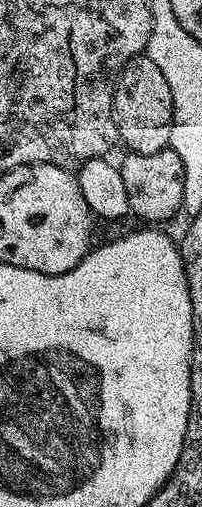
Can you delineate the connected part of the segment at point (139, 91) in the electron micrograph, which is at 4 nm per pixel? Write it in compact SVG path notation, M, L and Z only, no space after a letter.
M143 53L137 55L135 59L129 59L126 64L122 66L122 71L118 74L116 86L114 88L114 120L116 121L116 129L118 130L118 138L121 146L126 146L125 149L130 153L156 153L157 151L164 151L170 145L170 126L174 123L174 102L172 101L172 89L168 89L168 81L164 81L164 73L160 73L160 69L156 66L156 61L152 61L149 55Z

